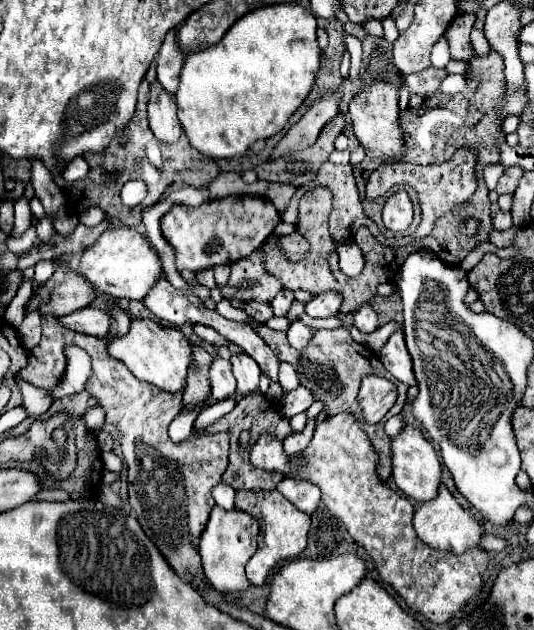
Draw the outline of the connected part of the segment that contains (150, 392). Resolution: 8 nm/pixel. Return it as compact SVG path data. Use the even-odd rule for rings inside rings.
M54 314L42 316L42 340L30 350L28 366L18 378L36 388L50 390L62 378L66 368L64 346L76 344L92 356L92 378L86 390L98 400L106 412L106 424L114 424L122 432L122 454L128 464L128 496L130 506L146 532L156 544L180 580L192 584L192 578L206 582L202 560L198 556L198 540L206 528L206 520L214 508L212 488L220 482L228 466L228 434L194 434L186 442L174 444L168 438L168 424L182 412L182 392L164 392L152 384L138 380L118 360L108 360L106 338L70 332Z

